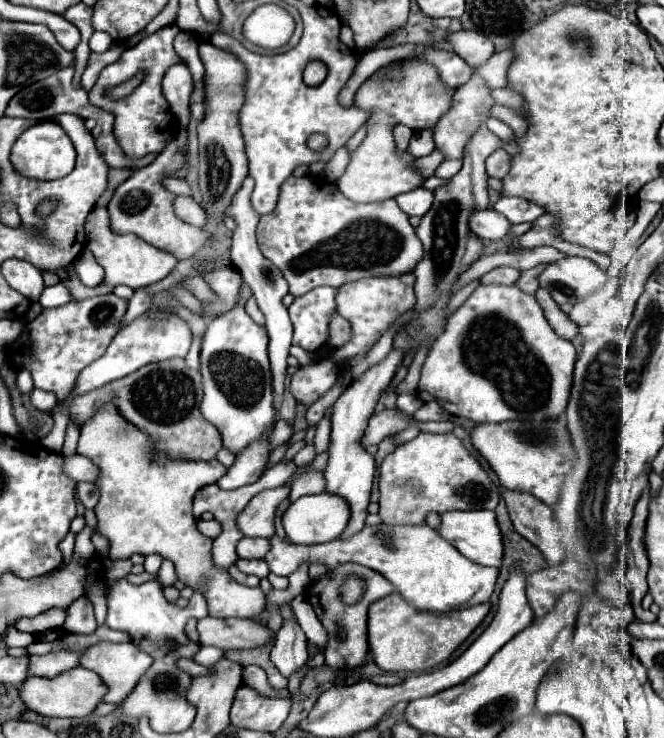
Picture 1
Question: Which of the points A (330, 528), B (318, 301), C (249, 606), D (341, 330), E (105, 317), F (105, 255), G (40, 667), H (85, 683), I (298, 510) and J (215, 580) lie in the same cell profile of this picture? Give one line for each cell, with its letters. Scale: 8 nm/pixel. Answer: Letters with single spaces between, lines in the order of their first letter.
A I
B
C J
D
E
F
G
H

